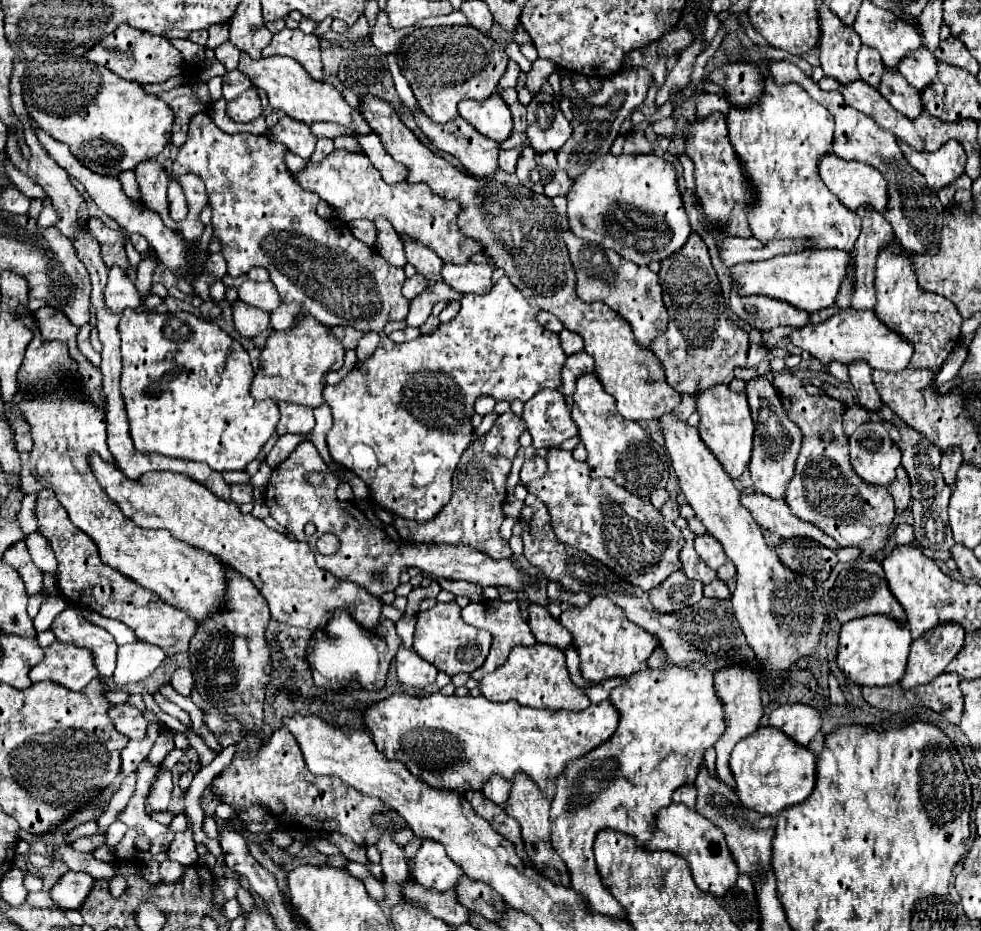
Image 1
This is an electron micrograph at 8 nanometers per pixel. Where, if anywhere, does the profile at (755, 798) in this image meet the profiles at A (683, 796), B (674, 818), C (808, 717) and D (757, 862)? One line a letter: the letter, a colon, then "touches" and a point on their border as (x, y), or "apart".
A: apart
B: apart
C: touches (786, 735)
D: touches (751, 807)

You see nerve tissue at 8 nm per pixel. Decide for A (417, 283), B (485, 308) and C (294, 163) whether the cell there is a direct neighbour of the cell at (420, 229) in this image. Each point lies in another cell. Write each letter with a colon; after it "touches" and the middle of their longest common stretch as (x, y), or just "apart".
A: apart
B: apart
C: touches (302, 169)

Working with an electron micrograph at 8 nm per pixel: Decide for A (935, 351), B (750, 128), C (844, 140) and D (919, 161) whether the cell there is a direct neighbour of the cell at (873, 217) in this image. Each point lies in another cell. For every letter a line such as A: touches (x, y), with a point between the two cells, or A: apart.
A: touches (875, 272)
B: touches (859, 232)
C: touches (889, 223)
D: apart

